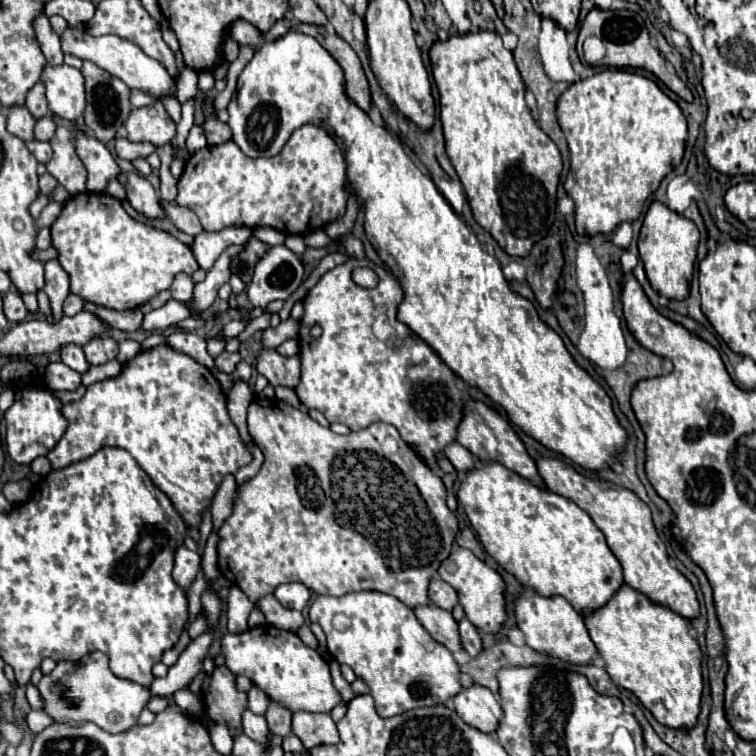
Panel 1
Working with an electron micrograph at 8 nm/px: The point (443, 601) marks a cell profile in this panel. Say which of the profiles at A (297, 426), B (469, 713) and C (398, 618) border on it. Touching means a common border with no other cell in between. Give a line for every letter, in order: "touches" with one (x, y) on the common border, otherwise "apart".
A: touches (428, 590)
B: apart
C: apart

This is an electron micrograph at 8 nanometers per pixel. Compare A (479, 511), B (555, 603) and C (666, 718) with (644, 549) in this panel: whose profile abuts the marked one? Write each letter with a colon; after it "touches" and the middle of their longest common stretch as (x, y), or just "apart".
A: touches (596, 527)
B: apart
C: touches (656, 603)

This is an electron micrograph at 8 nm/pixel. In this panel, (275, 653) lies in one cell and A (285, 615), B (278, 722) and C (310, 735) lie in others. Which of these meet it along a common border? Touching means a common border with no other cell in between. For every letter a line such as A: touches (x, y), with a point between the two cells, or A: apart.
A: touches (280, 628)
B: touches (283, 705)
C: touches (312, 712)

